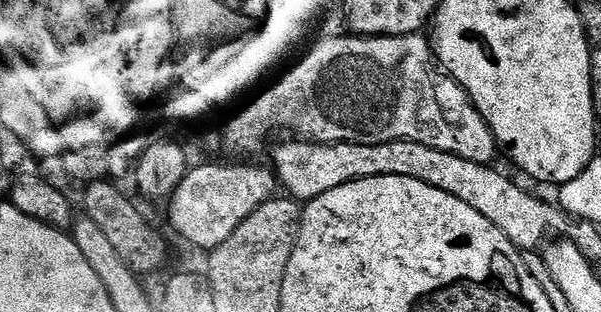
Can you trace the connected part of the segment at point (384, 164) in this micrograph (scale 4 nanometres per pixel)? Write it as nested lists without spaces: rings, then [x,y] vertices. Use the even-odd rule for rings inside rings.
[[[293,141],[290,147],[283,147],[276,153],[273,172],[278,182],[291,192],[288,194],[300,203],[312,201],[327,191],[361,179],[385,175],[421,179],[421,183],[429,183],[429,187],[437,187],[437,191],[449,191],[449,195],[461,199],[461,203],[469,203],[473,211],[485,215],[485,219],[496,225],[521,251],[538,250],[550,233],[561,232],[569,222],[568,214],[558,204],[546,205],[541,198],[514,185],[495,167],[473,163],[473,159],[461,159],[461,155],[453,155],[449,151],[437,151],[437,147],[425,147],[425,143],[398,141],[392,145],[328,147]]]

